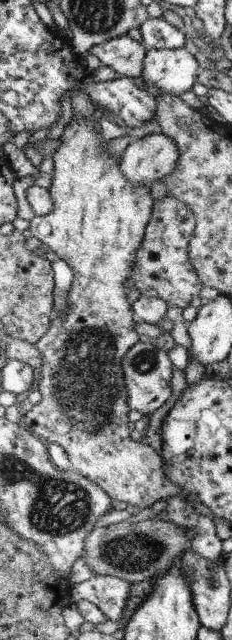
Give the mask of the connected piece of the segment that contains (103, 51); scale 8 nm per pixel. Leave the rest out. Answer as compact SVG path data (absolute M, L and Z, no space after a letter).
M122 35L94 45L92 49L88 49L86 53L79 56L85 59L88 55L94 55L100 59L103 65L114 69L118 75L136 78L142 75L146 52L143 43L132 39L128 35Z

